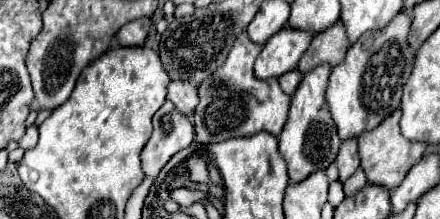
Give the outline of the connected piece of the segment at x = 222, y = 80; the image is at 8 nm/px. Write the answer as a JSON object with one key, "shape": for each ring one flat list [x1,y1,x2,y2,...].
{"shape":[[241,33,225,65,221,65,221,69,217,69,217,73,213,73,213,77,209,77,205,85,199,85,201,101,193,113,197,143,209,145,233,137,255,135,259,131,267,131,277,137,283,131,291,97,281,91,277,79,261,81,253,75,253,63,261,49,263,49,261,45,249,41,247,33]]}

